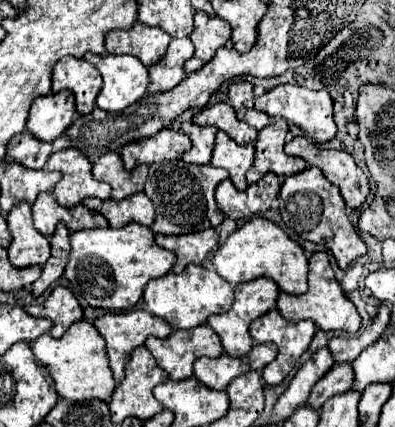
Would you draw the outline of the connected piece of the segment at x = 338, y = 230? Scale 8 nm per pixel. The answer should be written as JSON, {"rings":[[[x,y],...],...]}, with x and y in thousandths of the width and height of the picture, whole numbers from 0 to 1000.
{"rings":[[[780,389],[775,398],[765,398],[744,412],[729,412],[714,431],[704,464],[709,464],[704,492],[714,501],[719,525],[729,529],[734,548],[744,557],[770,557],[770,562],[820,571],[825,581],[835,581],[866,632],[876,632],[891,609],[901,609],[906,600],[916,600],[927,590],[927,571],[911,557],[906,539],[891,529],[891,520],[876,501],[876,478],[856,450],[856,440],[846,440],[846,431],[835,431],[805,393]]]}

